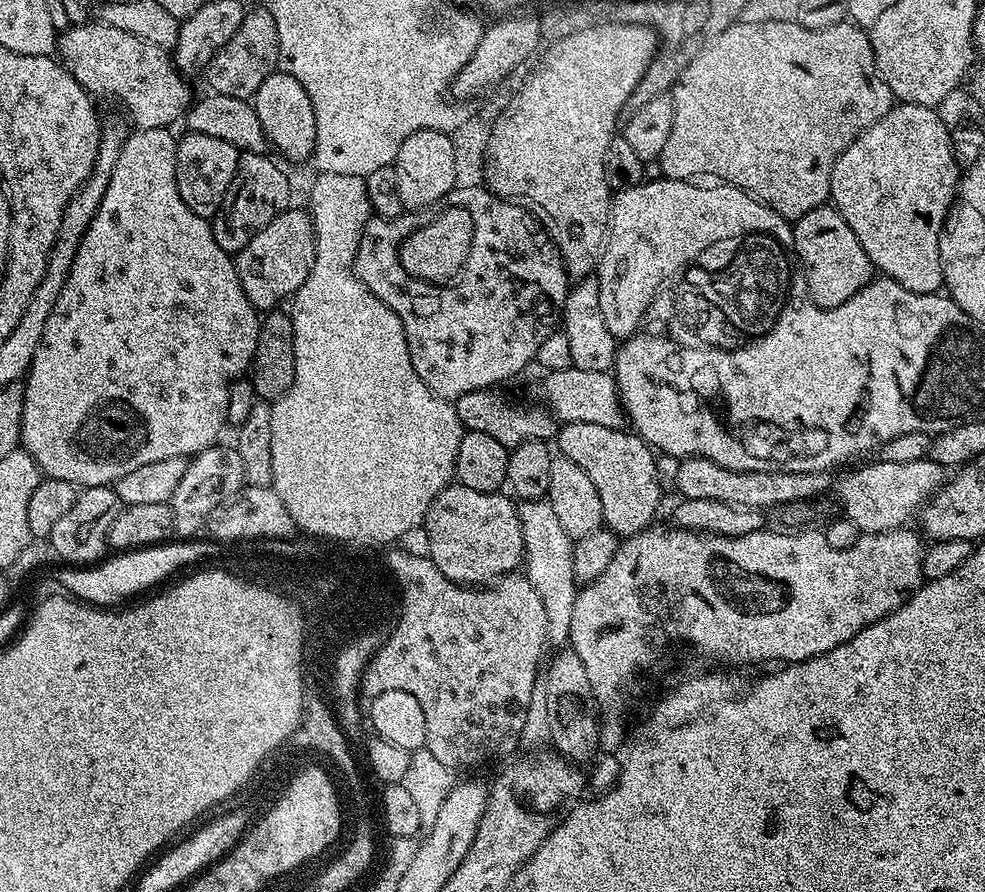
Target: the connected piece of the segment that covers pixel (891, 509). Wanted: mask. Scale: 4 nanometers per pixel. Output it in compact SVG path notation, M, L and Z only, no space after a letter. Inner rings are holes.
M931 458L914 462L886 462L877 459L876 464L864 464L849 476L839 477L834 492L840 495L843 515L861 533L890 532L905 527L914 513L935 493L946 479L944 465Z

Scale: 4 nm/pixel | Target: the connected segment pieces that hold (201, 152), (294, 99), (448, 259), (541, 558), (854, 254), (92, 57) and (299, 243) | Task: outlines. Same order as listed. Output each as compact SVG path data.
M188 132L184 137L181 135L176 145L176 185L182 202L186 202L194 214L215 217L226 198L226 190L230 190L239 157L238 149L230 146L230 142L222 142L222 138L197 132Z
M279 70L270 73L266 82L258 86L254 107L258 120L262 122L268 143L273 149L277 148L288 160L311 161L313 159L316 151L314 106L310 102L310 94L306 94L298 78Z
M445 207L443 213L432 222L423 223L413 229L407 239L400 244L400 261L408 274L418 280L428 283L446 284L459 275L468 260L470 246L473 242L473 216L468 208L464 207Z
M547 499L523 501L517 512L523 528L524 572L538 596L542 598L546 611L549 645L558 648L567 643L578 591L576 579L573 578L574 542L562 529L562 524L555 517L554 508Z
M835 207L815 208L795 221L792 224L792 248L804 271L807 299L820 308L842 306L842 302L846 302L874 279L874 269L866 250L862 250L862 242L858 242L854 230L850 230L846 218L842 218Z
M91 20L84 24L75 24L63 29L57 37L57 53L72 77L79 82L89 95L95 99L114 102L124 108L126 115L132 119L131 127L171 129L176 119L187 113L192 105L194 93L185 77L176 68L175 59L169 49L154 46L154 42L142 42L142 38L134 38L124 30L103 24L99 20Z
M288 207L278 214L270 226L266 226L240 252L235 253L238 282L242 282L242 290L246 298L257 310L272 310L295 296L306 282L310 274L310 266L314 266L316 253L316 235L311 215L303 207Z

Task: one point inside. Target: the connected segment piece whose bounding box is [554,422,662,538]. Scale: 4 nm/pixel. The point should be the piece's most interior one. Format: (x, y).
(623, 468)

